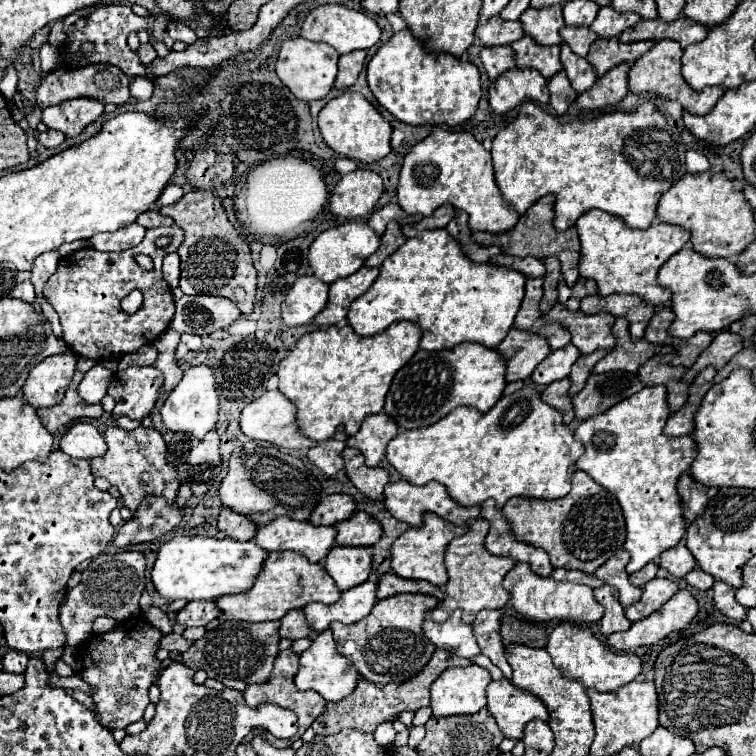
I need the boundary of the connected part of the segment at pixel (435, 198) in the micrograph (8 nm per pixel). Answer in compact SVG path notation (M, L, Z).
M436 128L406 154L398 182L398 204L406 214L422 216L442 204L452 204L470 216L472 232L502 234L518 222L518 214L502 200L494 182L490 152L470 132L450 132L446 128Z

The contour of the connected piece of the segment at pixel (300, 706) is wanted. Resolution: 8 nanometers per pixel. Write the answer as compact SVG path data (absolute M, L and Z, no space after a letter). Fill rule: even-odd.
M282 650L278 652L276 660L274 660L274 668L272 668L272 674L270 674L270 680L266 684L252 684L250 688L244 690L244 700L250 708L256 708L260 704L266 704L266 702L272 702L272 704L278 704L282 708L288 708L292 712L296 712L298 716L298 732L296 732L296 740L302 738L304 730L310 728L310 724L324 712L324 706L326 706L326 700L322 700L322 696L318 696L318 692L300 692L296 690L292 678L298 670L298 656L292 652L292 650Z

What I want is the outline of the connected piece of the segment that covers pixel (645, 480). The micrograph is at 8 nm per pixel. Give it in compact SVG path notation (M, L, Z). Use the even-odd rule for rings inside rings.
M644 386L642 392L636 392L634 396L618 402L614 408L608 408L606 412L584 420L574 432L574 438L584 444L584 454L578 458L576 470L588 472L596 484L602 484L602 488L614 494L624 512L624 520L626 520L624 550L630 552L630 562L626 564L628 574L644 568L650 560L658 558L664 550L674 548L686 532L680 500L676 494L676 480L684 470L690 468L692 460L696 458L696 444L688 434L678 438L664 436L662 428L668 416L670 412L666 404L666 386Z

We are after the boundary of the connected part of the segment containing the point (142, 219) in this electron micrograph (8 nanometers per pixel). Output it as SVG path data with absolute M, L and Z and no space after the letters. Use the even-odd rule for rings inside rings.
M148 210L138 216L138 224L144 228L158 228L158 226L170 226L174 220L168 216L162 216L158 210Z

